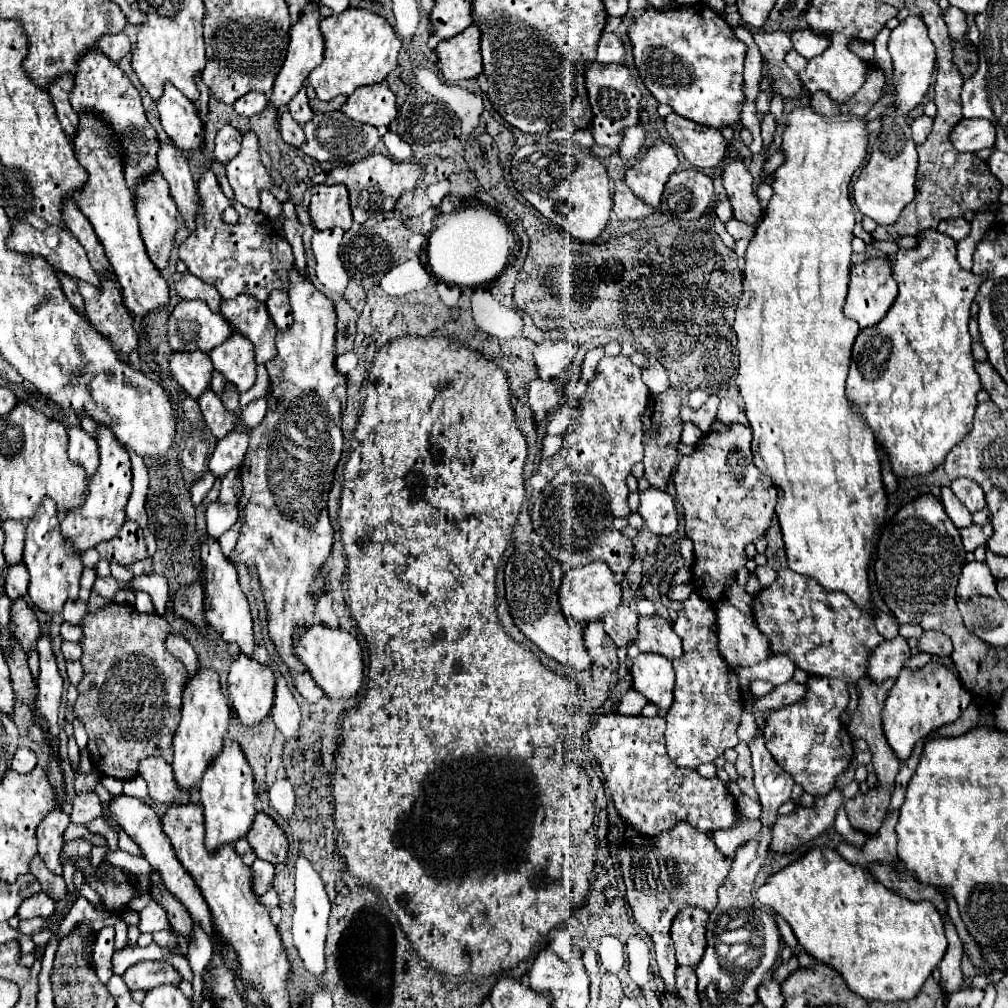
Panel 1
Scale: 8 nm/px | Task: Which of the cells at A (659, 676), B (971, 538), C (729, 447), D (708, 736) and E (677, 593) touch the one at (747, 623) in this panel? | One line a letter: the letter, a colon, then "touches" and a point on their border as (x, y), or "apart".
A: apart
B: apart
C: touches (719, 602)
D: touches (721, 653)
E: apart

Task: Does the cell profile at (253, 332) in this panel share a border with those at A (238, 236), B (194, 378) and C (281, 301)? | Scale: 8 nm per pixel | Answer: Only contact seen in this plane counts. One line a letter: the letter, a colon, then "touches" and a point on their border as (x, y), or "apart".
A: touches (247, 294)
B: apart
C: touches (270, 316)

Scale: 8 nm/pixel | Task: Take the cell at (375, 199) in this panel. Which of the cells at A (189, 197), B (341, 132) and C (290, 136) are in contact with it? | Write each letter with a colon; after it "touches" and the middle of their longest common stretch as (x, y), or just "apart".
A: apart
B: touches (355, 161)
C: apart

